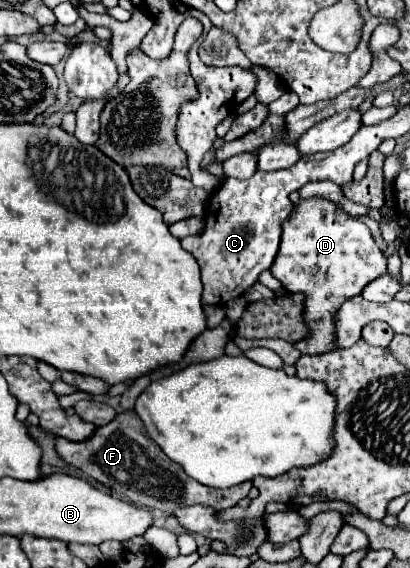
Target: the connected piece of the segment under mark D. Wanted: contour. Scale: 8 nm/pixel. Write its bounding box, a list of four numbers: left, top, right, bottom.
[272,198,386,354]

